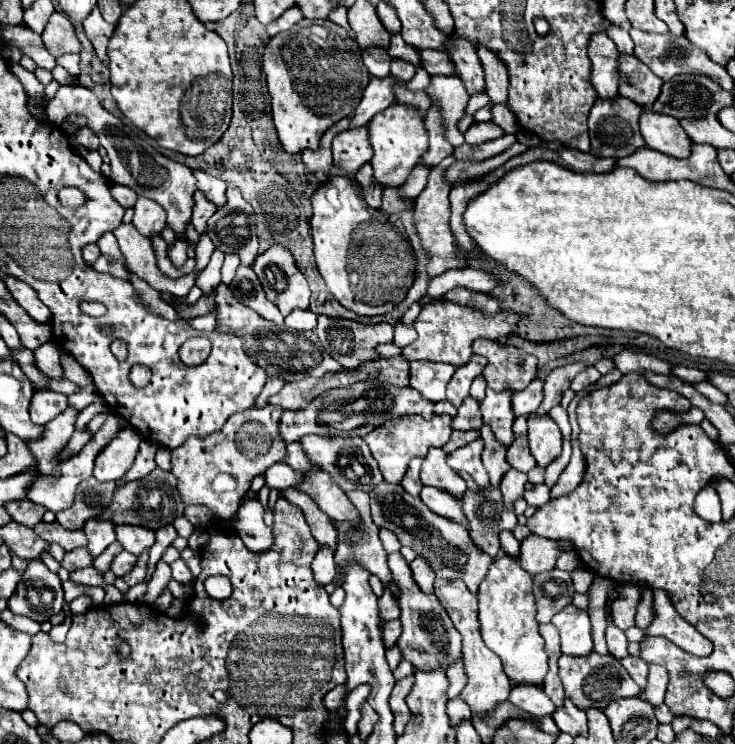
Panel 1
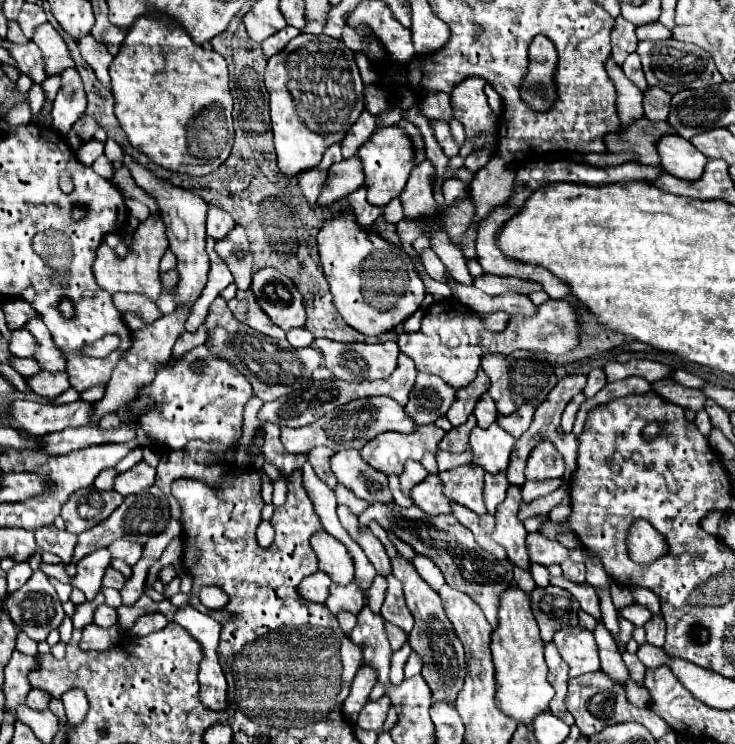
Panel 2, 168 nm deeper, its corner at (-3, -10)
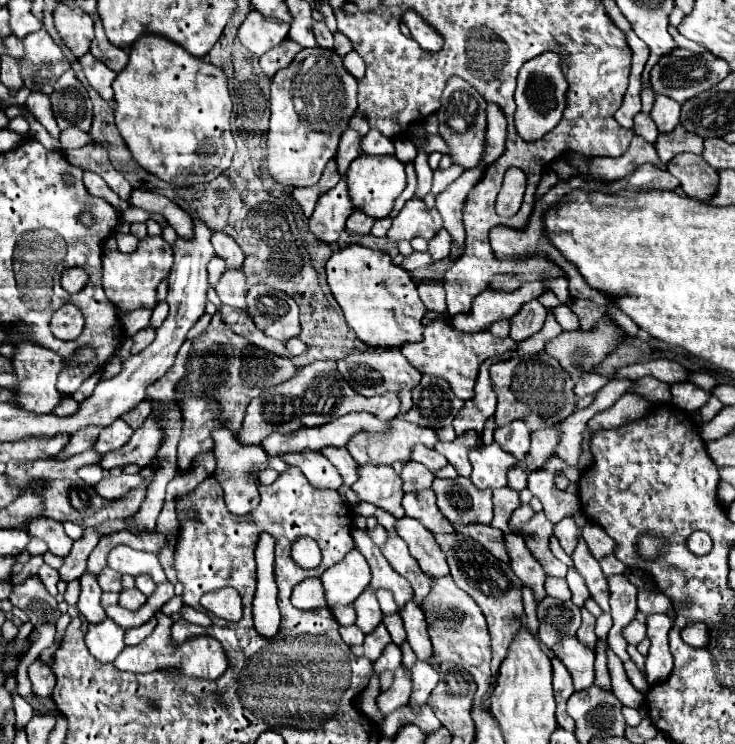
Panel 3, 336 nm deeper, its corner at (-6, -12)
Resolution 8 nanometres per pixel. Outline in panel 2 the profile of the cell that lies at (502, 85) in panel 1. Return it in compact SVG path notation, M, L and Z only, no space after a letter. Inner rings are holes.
M486 83L484 91L488 97L488 104L490 104L492 112L494 112L496 116L500 116L500 114L502 114L502 100L500 100L500 96L494 92L494 89L488 83Z

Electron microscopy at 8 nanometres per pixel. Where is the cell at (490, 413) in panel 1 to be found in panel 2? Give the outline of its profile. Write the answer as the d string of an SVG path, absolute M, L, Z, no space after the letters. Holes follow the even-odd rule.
M492 424L488 430L474 428L470 432L468 448L472 450L472 466L484 468L488 474L504 472L514 448L514 438L506 434L498 424Z

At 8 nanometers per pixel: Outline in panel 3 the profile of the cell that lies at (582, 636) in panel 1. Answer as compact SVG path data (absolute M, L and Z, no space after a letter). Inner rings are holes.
M565 636L553 646L553 654L567 664L575 690L585 690L595 682L595 654L577 636Z

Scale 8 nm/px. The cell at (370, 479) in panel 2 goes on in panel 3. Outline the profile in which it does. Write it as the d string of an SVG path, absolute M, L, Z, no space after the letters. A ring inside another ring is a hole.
M361 464L357 466L357 476L359 478L351 488L363 502L375 504L385 512L393 514L395 518L405 516L401 508L401 478L393 472L391 466Z

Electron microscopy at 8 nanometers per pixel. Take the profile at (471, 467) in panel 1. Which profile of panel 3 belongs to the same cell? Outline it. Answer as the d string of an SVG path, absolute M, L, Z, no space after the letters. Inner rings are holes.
M457 476L455 480L435 478L431 486L437 494L437 506L451 522L461 524L489 524L493 518L491 492L479 490L469 478Z

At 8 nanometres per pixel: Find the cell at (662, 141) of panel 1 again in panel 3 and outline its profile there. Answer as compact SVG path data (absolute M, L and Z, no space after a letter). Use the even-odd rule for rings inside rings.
M679 154L667 164L667 170L681 182L689 198L705 202L717 190L717 170L709 168L699 154Z

